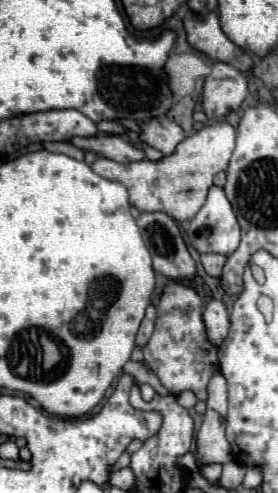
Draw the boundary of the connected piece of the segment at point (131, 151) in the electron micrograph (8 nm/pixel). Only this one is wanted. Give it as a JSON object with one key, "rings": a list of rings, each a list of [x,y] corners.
{"rings":[[[96,135],[96,137],[74,137],[70,143],[82,151],[94,151],[106,159],[118,161],[118,163],[132,163],[132,161],[142,161],[144,153],[132,143],[124,141],[118,135]]]}

